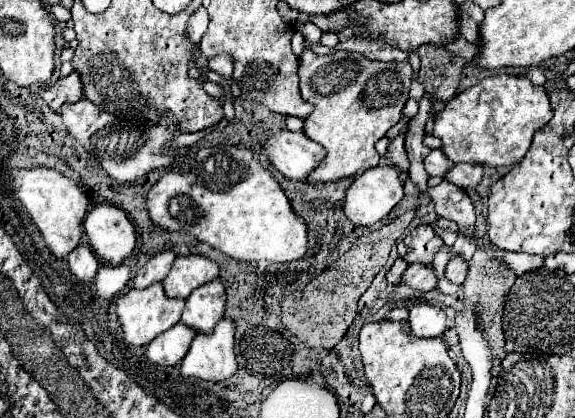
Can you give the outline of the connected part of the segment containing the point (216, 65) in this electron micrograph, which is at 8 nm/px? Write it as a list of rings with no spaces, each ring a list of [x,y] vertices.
[[[220,55],[220,57],[214,57],[214,59],[210,59],[208,61],[208,65],[210,65],[210,69],[212,71],[216,71],[216,73],[220,73],[224,79],[232,79],[232,59],[228,57],[228,55]]]

